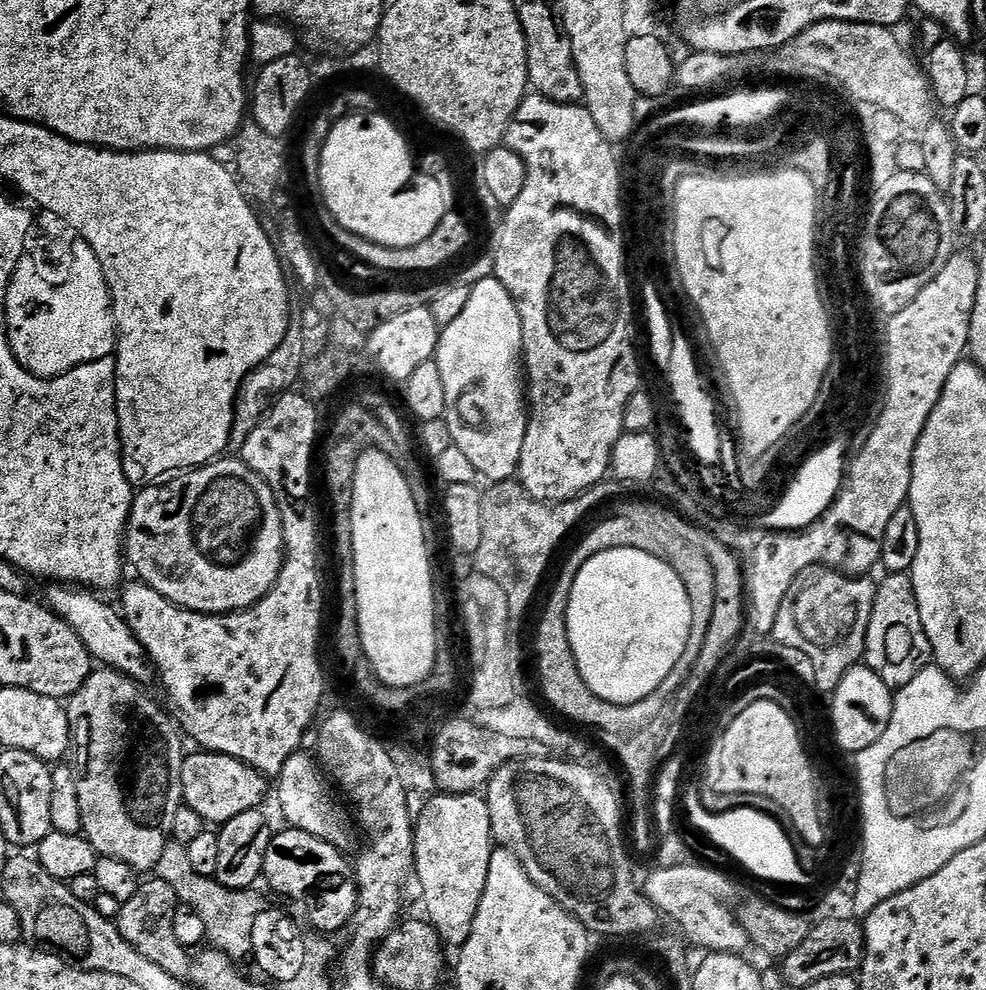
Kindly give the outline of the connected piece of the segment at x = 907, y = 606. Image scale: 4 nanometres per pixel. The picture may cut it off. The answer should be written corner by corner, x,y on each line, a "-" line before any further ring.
894,572
883,578
885,580
879,581
876,590
874,610
866,630
864,660
867,667
872,668
874,674
878,674
878,678
882,678
889,688
899,690
907,686
923,668
929,667
932,647
922,626
922,614
918,610
911,575

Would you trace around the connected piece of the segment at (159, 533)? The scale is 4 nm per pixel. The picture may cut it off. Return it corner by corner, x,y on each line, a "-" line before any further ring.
217,458
210,464
201,464
199,468
185,471
167,482
141,487
135,493
132,509
128,515
128,529
124,531
124,554
131,571
133,568
140,575
137,577
143,583
149,584
154,590
158,590
158,594
162,594
162,598
166,598
172,604
177,604
180,608
205,614
243,612
244,609
254,606
262,597
268,595
284,565
284,527
282,526
280,510
280,503
272,487
258,473
250,470
243,459

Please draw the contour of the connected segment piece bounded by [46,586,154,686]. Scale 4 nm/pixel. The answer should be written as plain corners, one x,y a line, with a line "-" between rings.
52,586
48,592
47,607
56,615
61,616
72,627
74,634
82,638
82,646
91,654
97,665
105,668
113,668
115,672
121,672
123,676
129,676
141,686
153,683
154,669
148,658
148,651
134,638
130,626
124,621
117,609
111,608
104,600
99,600
99,595
88,590
77,590
72,586

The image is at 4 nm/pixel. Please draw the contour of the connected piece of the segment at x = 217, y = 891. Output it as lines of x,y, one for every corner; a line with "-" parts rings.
168,843
162,850
162,858
158,858
154,876
171,886
181,905
192,908
201,916
205,928
212,928
212,916
216,916
216,928
212,928
211,934
216,936
216,941
211,944
213,949
244,948
244,944
252,944
252,940
244,940
244,932
252,932
259,916
256,913
256,896
230,896
231,888
224,888
211,876
200,876
198,870
190,866
190,854
185,845

